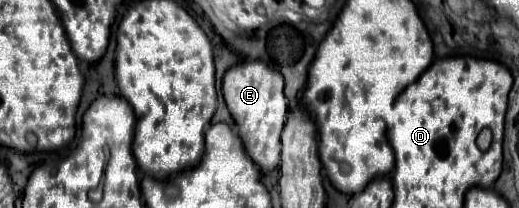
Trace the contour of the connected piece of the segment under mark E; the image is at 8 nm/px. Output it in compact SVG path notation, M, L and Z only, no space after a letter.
M246 59L226 71L222 93L252 161L262 171L274 171L280 163L280 133L288 113L284 77L280 77L276 69L268 69L268 65L264 65L260 59Z

